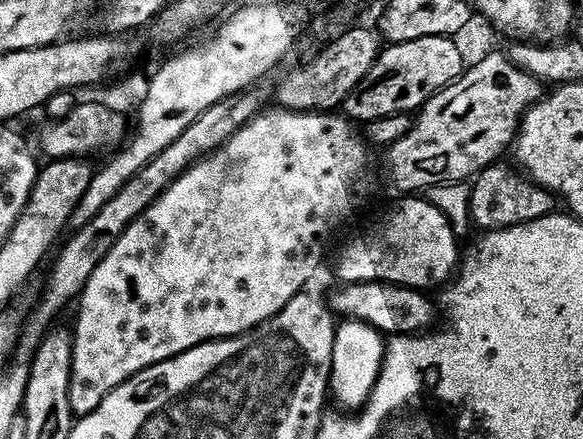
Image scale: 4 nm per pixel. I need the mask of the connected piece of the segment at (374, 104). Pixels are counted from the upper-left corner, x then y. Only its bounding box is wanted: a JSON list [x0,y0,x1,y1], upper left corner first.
[345,36,463,122]

